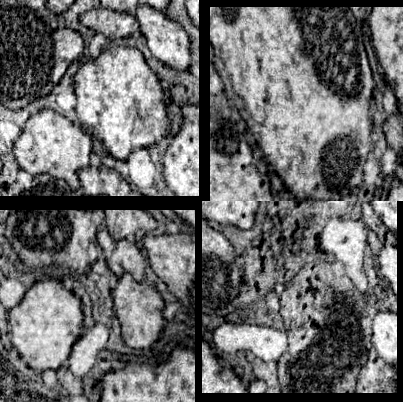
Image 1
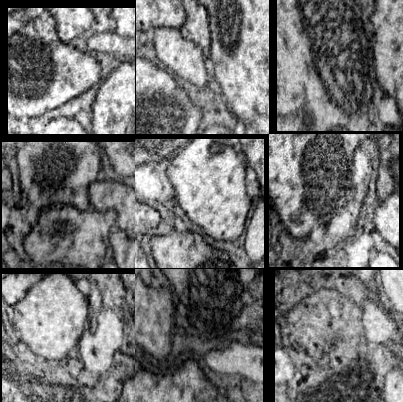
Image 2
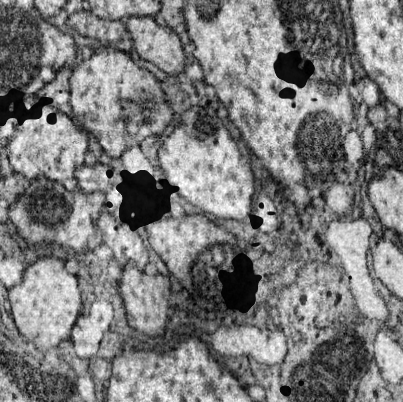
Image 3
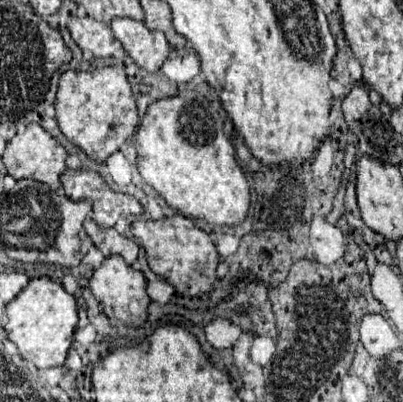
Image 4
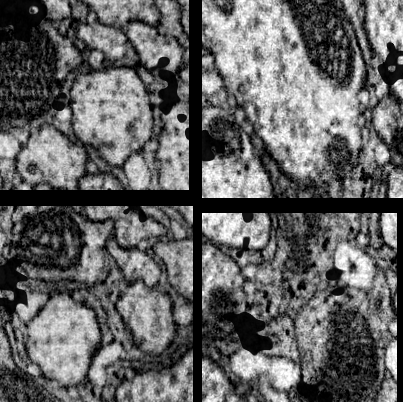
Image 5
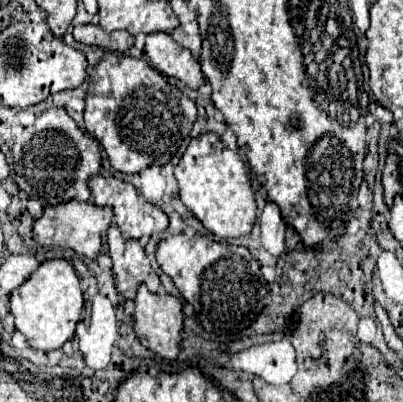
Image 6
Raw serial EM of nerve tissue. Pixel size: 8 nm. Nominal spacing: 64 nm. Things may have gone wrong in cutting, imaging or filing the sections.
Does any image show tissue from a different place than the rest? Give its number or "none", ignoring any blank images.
none

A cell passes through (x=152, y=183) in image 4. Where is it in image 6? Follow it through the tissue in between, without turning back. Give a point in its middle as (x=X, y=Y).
(x=212, y=183)

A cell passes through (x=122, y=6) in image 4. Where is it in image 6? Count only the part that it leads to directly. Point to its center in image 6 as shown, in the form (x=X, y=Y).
(x=122, y=4)

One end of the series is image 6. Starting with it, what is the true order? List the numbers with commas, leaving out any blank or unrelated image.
6, 2, 3, 1, 5, 4

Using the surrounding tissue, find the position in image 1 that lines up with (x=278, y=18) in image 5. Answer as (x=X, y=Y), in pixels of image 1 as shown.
(x=282, y=19)

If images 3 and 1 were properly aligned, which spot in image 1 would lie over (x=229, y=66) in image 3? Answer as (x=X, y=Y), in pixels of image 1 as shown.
(x=248, y=86)

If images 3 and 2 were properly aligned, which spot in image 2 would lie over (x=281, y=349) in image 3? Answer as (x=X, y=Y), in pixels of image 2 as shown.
(x=285, y=366)

